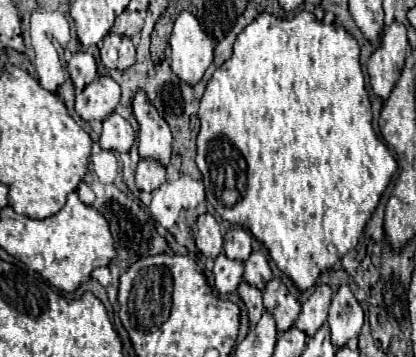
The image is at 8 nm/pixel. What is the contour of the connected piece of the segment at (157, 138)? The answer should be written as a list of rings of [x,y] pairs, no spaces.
[[[142,88],[136,90],[132,108],[140,126],[138,132],[140,158],[152,158],[152,160],[160,160],[162,164],[168,164],[172,152],[172,132],[166,120],[156,112],[156,108],[148,104],[148,96]]]

